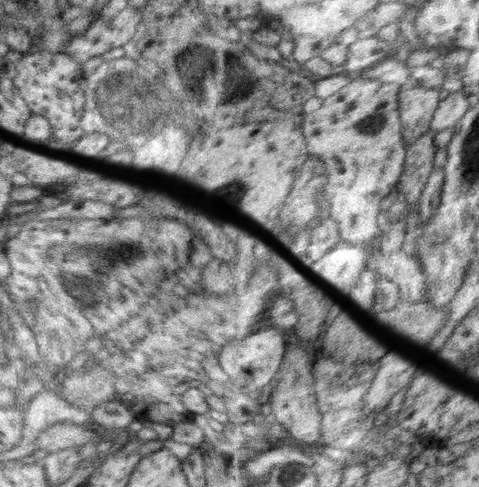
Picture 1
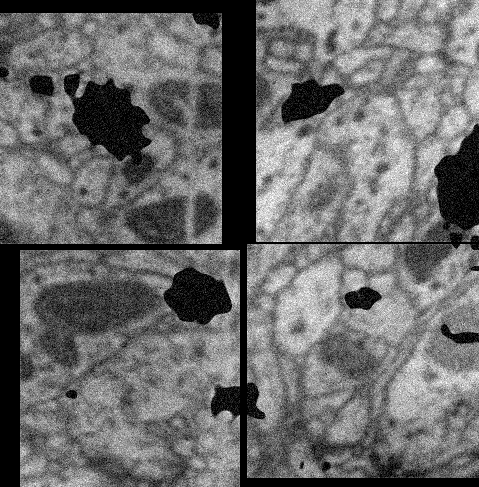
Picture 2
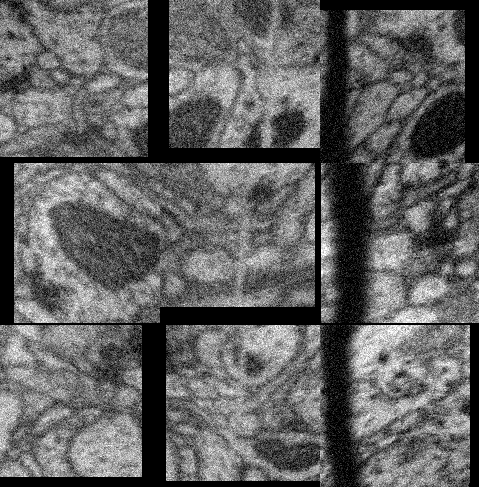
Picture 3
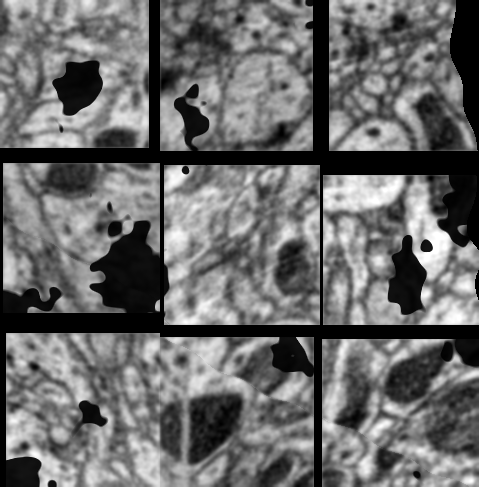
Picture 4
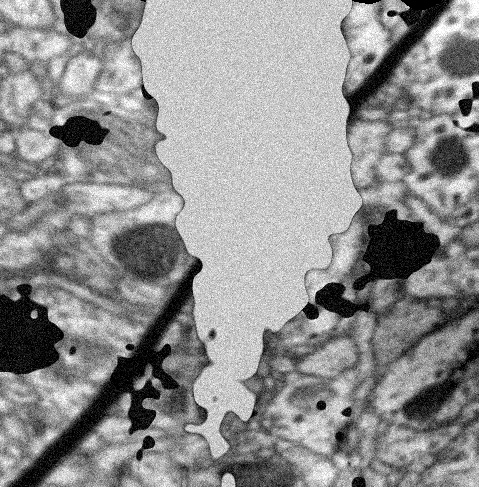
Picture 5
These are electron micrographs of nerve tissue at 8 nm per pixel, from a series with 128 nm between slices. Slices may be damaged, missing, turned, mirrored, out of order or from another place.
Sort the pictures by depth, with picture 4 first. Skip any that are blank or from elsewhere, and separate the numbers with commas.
4, 5, 3, 1, 2

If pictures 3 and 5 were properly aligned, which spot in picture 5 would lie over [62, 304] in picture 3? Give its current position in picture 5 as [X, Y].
[37, 422]

